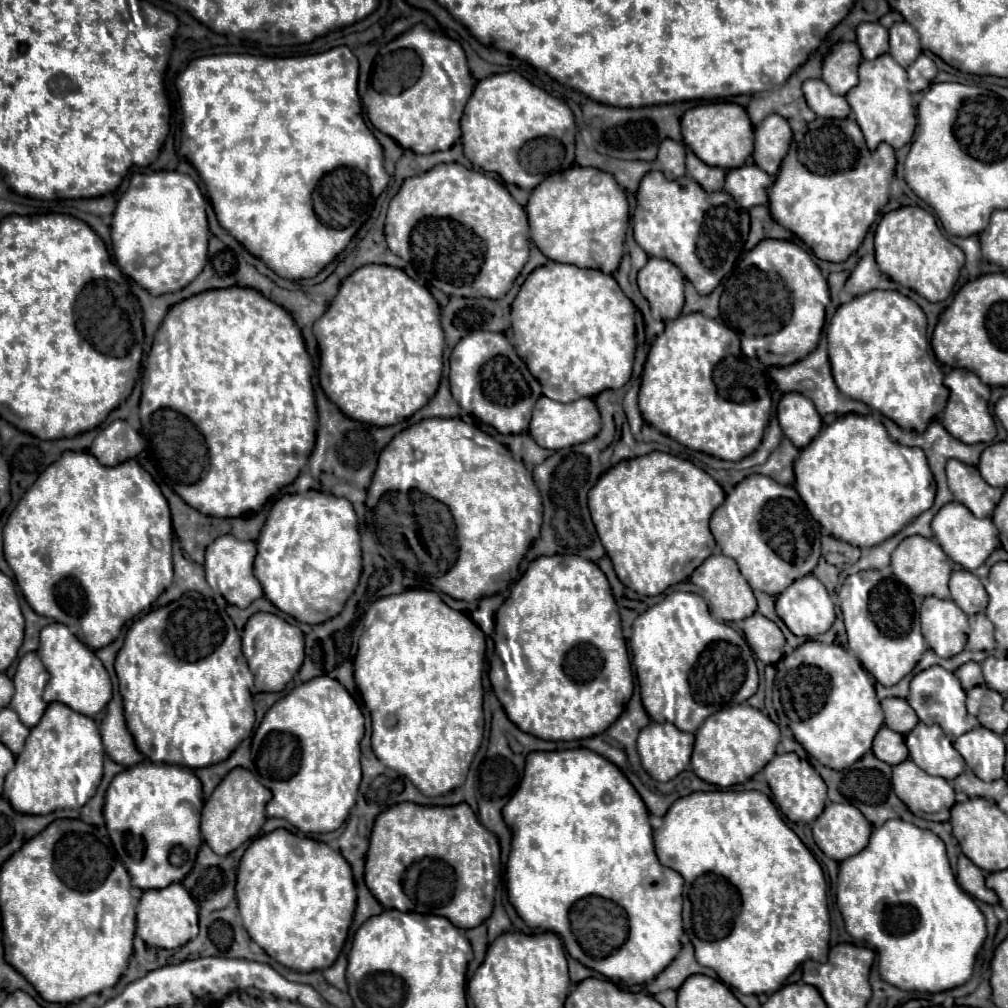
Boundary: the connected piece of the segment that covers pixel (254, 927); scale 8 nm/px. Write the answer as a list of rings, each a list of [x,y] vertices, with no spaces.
[[[274,829],[256,837],[244,851],[244,861],[240,859],[238,865],[236,901],[244,929],[274,961],[298,971],[316,971],[330,967],[346,941],[356,909],[356,887],[352,869],[338,851],[322,841]]]

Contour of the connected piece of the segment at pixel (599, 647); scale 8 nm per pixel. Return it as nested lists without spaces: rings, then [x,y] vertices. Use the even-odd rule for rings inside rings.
[[[580,555],[534,559],[495,615],[493,640],[498,655],[490,665],[490,683],[508,719],[522,731],[546,741],[574,741],[604,733],[632,697],[630,657],[622,637],[620,615],[606,575]]]

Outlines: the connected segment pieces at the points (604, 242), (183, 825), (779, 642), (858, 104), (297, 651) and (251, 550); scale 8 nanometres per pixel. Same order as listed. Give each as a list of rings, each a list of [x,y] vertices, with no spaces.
[[[576,165],[562,175],[550,175],[550,179],[544,179],[538,187],[532,189],[526,213],[530,221],[530,237],[548,259],[584,269],[598,269],[602,273],[614,273],[618,269],[628,227],[628,201],[622,187],[618,187],[616,179],[610,173]]]
[[[142,761],[112,779],[106,791],[104,819],[134,887],[162,889],[188,875],[202,843],[200,811],[202,783],[188,767]]]
[[[756,611],[754,615],[744,619],[742,631],[744,631],[748,645],[752,647],[752,651],[756,653],[756,657],[762,663],[770,665],[782,657],[782,647],[784,647],[786,639],[774,621],[766,619],[764,615],[760,615]]]
[[[880,55],[872,61],[862,61],[858,71],[858,87],[852,87],[846,93],[846,99],[852,107],[852,117],[860,125],[868,149],[874,151],[878,143],[888,143],[894,149],[910,143],[914,129],[916,129],[916,111],[912,105],[912,97],[908,91],[908,75],[906,71],[894,61],[892,55]]]
[[[254,613],[242,633],[242,651],[254,675],[256,691],[282,691],[304,661],[304,635],[296,625],[286,623],[278,615]]]
[[[222,535],[214,539],[206,547],[206,581],[210,583],[212,589],[218,589],[218,593],[232,605],[236,607],[248,607],[254,599],[262,597],[262,585],[252,573],[256,557],[256,543],[254,541],[240,541],[234,535]]]

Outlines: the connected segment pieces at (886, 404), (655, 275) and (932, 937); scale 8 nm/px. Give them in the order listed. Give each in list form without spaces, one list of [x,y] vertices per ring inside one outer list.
[[[870,291],[836,309],[826,335],[838,389],[880,411],[906,431],[924,431],[944,411],[950,391],[930,350],[924,311],[898,291]]]
[[[650,257],[638,271],[638,289],[650,303],[654,319],[676,319],[684,305],[684,275],[674,263]]]
[[[890,819],[874,829],[868,847],[840,863],[836,905],[846,923],[846,931],[878,951],[880,977],[906,991],[940,993],[964,985],[972,975],[976,953],[986,939],[984,915],[974,899],[956,883],[944,841],[932,831],[902,819]]]

